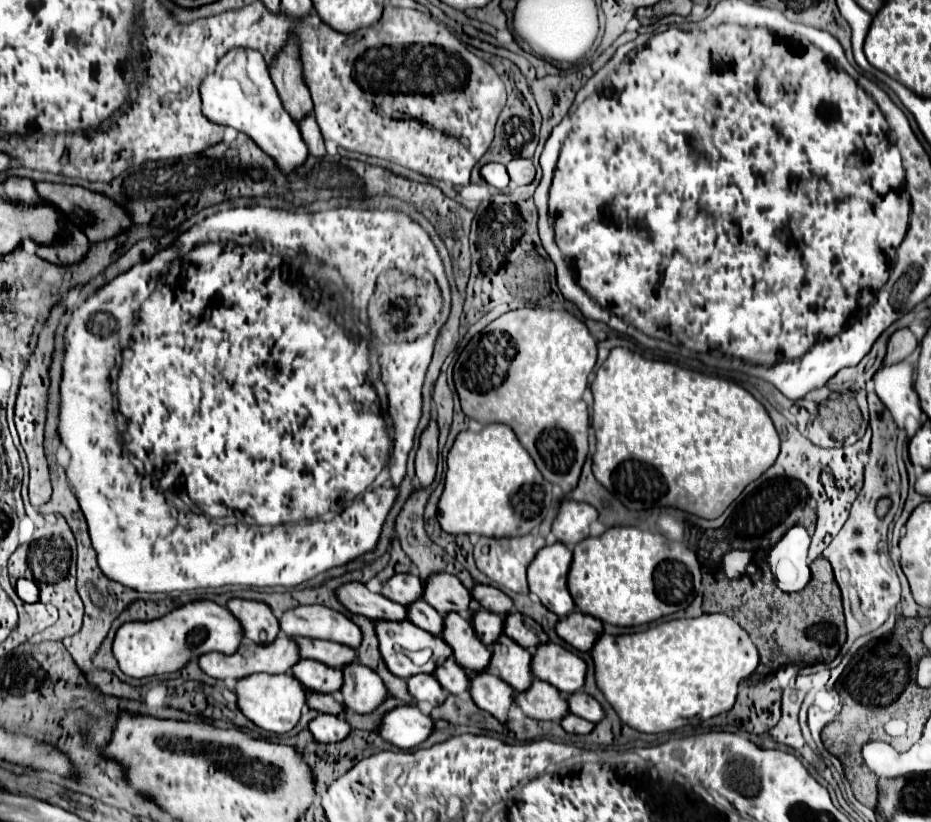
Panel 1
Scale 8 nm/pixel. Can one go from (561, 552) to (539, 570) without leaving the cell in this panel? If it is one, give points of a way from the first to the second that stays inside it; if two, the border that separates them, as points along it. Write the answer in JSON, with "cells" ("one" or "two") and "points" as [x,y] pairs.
{"cells":"one","points":[[545,558]]}

